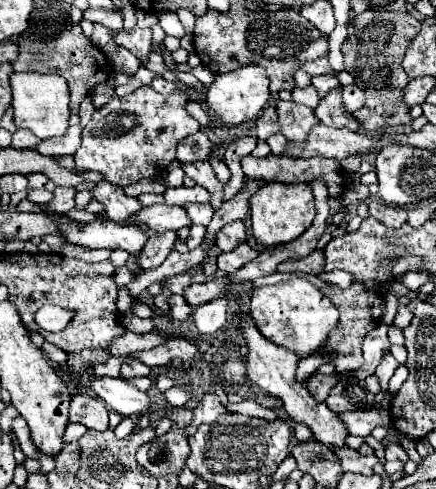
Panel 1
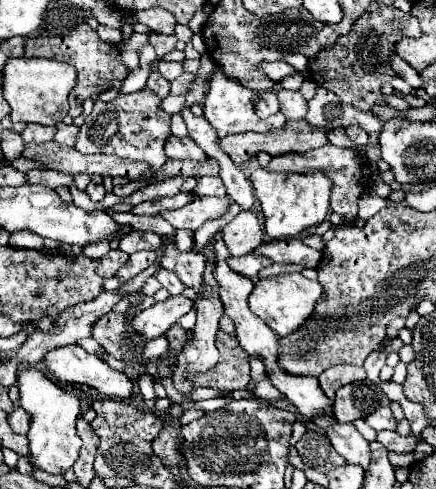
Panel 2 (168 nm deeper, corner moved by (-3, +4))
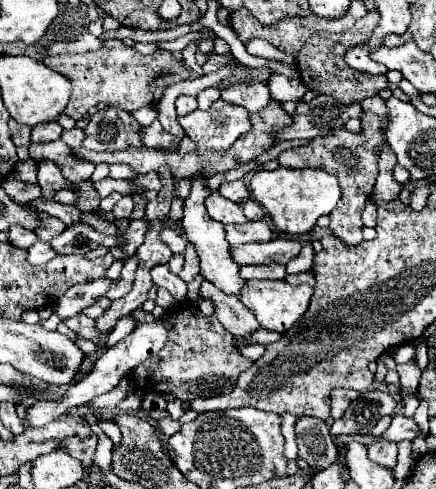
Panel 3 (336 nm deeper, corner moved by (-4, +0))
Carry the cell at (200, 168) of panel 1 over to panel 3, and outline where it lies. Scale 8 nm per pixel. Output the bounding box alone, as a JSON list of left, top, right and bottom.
[143,120,179,150]

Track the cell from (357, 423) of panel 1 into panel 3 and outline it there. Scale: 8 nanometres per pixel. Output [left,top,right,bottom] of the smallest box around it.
[381,414,419,442]

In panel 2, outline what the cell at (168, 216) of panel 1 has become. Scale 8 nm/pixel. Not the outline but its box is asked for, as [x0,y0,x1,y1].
[160,196,230,230]

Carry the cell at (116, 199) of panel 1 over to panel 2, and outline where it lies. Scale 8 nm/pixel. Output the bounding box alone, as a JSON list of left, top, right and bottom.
[160,242,206,294]

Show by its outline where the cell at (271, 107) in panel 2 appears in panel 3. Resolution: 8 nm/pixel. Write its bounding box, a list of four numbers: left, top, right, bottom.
[221,82,271,112]

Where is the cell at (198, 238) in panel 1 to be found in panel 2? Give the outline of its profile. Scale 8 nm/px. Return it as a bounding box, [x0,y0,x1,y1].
[176,230,192,252]

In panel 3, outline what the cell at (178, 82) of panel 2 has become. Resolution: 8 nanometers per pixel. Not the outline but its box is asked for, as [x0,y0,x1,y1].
[175,95,198,116]

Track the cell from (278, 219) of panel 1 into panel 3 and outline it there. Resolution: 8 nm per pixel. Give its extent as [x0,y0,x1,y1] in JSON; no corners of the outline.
[251,168,341,236]

